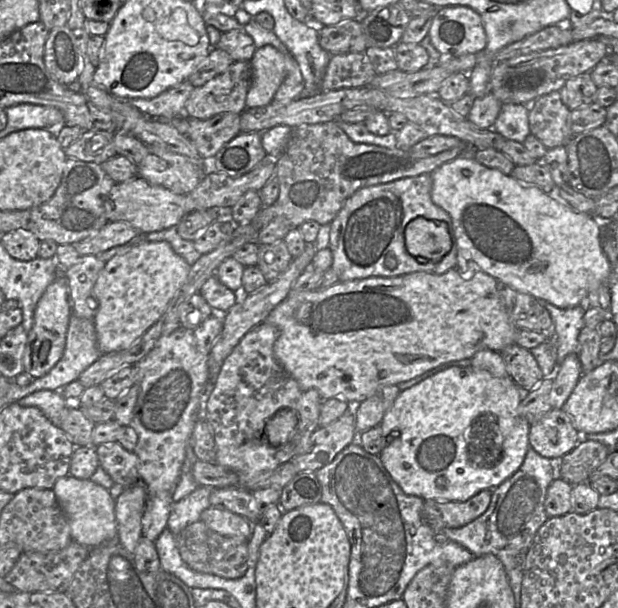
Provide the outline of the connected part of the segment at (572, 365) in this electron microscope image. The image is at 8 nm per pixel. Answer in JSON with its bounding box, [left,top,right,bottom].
[550,353,583,409]

